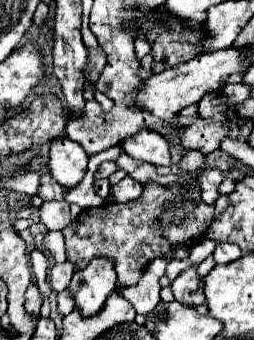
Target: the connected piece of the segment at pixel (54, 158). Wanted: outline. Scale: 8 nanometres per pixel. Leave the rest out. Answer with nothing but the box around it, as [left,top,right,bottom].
[47,137,87,189]

